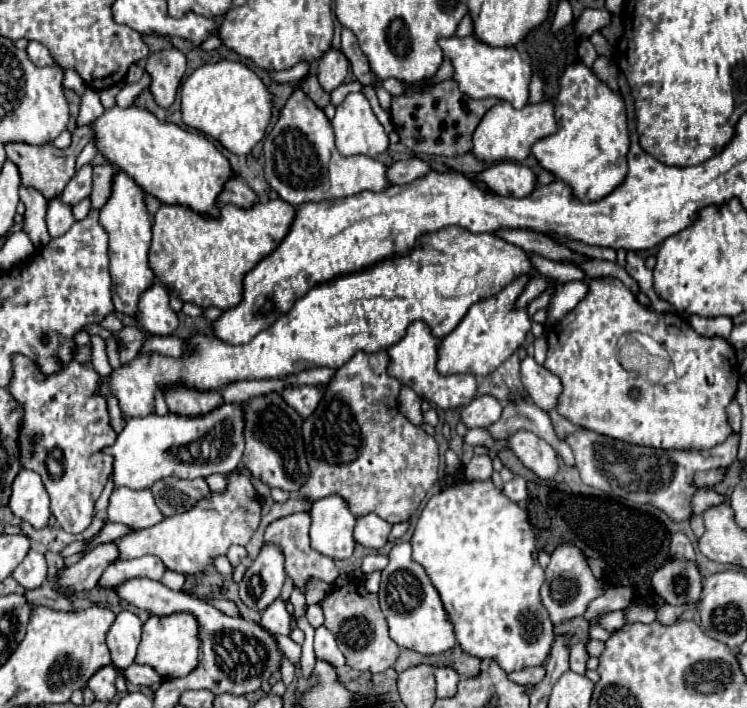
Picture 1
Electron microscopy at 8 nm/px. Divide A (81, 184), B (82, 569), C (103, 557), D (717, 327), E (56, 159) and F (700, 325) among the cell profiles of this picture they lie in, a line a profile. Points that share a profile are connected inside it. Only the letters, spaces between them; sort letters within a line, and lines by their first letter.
A
B C
D F
E

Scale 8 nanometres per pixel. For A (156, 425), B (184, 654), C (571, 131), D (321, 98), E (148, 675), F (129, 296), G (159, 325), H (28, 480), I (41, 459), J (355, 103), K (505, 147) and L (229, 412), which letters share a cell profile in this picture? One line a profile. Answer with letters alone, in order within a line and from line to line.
A L
B
C
D
E
F
G
H
I
J
K

